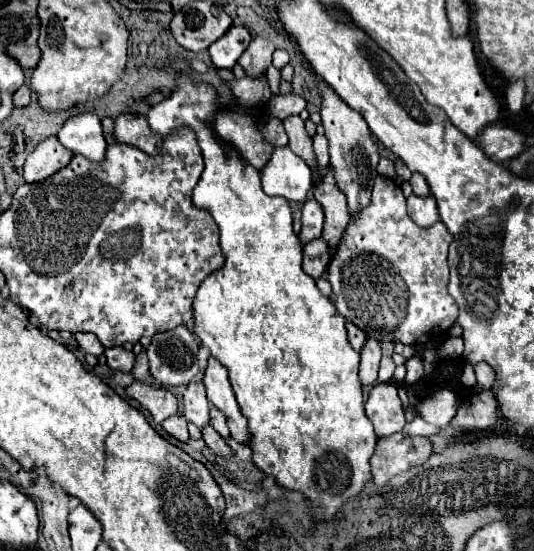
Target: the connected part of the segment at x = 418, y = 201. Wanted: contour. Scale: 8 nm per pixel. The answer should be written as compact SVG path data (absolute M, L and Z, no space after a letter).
M410 195L408 197L408 215L420 227L430 227L436 221L440 221L434 197L416 197L416 195Z

